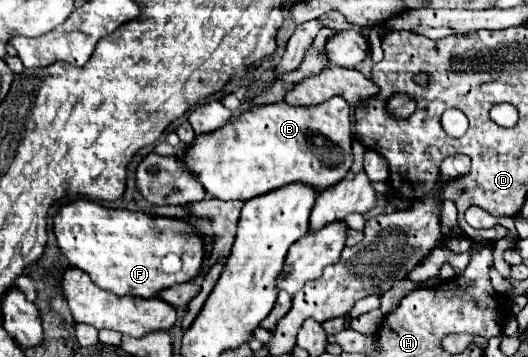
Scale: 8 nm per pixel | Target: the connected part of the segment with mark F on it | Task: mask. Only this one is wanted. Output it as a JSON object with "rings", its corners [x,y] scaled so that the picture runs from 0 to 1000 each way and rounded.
{"rings":[[[150,557],[104,602],[104,664],[138,748],[161,759],[188,804],[218,826],[267,838],[369,782],[384,742],[384,653],[328,608],[286,608],[267,591],[210,585]]]}

